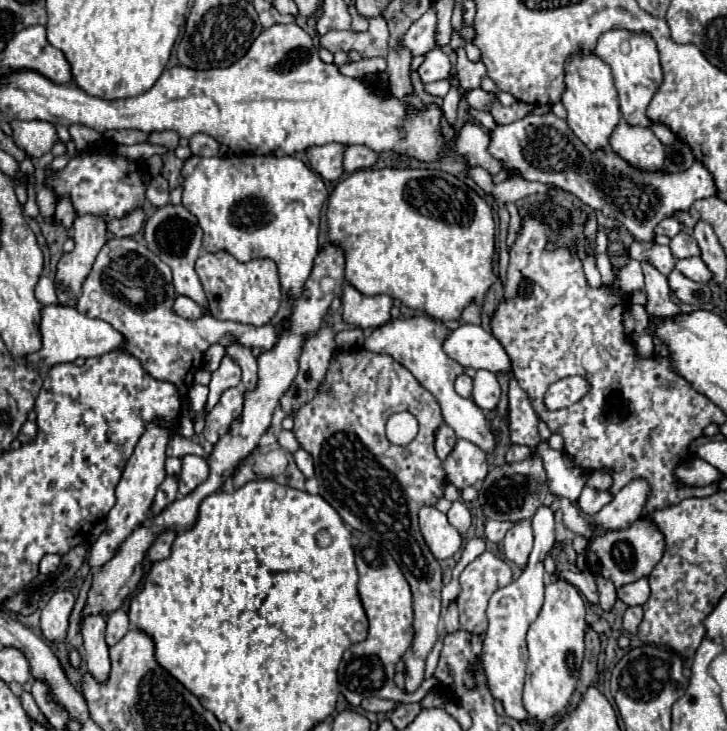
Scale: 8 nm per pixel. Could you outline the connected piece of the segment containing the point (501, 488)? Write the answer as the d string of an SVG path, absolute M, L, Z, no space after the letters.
M537 453L519 463L505 463L501 467L493 467L483 479L483 487L479 491L479 505L487 519L495 521L521 521L531 519L533 513L541 505L549 505L553 501L553 493L547 487L547 477L543 469L543 461Z

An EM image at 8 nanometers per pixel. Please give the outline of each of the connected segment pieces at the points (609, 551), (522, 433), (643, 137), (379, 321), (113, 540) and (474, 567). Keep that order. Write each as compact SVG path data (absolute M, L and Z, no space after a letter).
M637 519L625 531L609 531L593 539L587 547L587 565L595 575L607 577L615 583L615 587L621 587L641 577L647 577L663 557L663 551L665 551L665 539L663 533L657 529L657 525L647 519Z
M511 377L509 381L509 423L511 423L511 441L519 445L529 445L531 449L539 443L537 431L537 413L531 407L527 393L519 387L519 383Z
M621 121L609 137L609 147L633 167L643 171L663 169L663 143L653 135L651 129L641 129L639 125Z
M345 283L341 303L343 303L343 321L349 325L357 325L363 329L367 329L367 327L375 329L391 319L391 315L389 315L391 297L389 295L367 297L367 295L359 293L353 285Z
M149 425L147 431L143 433L143 437L139 439L131 459L127 461L127 467L121 475L121 481L117 485L117 503L113 505L113 509L107 513L107 529L105 533L91 545L89 551L89 565L91 569L99 569L101 565L105 565L115 551L119 549L119 545L145 521L151 517L151 505L153 505L153 497L157 493L157 487L161 485L161 481L165 479L165 447L169 441L171 431L167 427L159 427L159 425Z
M485 551L463 569L459 583L461 583L461 595L457 599L457 605L459 605L459 615L461 615L461 629L467 631L467 633L473 633L473 635L483 635L485 629L487 629L485 609L487 609L489 597L497 589L511 583L511 569L507 567L507 563L501 557Z

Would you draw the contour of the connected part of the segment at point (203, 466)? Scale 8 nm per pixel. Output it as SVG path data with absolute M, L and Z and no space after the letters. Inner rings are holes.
M185 455L183 457L183 469L179 479L179 495L191 493L197 485L201 485L209 475L209 465L203 457L197 455Z

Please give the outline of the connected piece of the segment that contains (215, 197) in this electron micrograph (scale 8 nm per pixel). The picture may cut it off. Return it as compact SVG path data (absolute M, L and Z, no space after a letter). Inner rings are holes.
M191 155L183 167L183 207L187 207L203 229L203 249L209 253L227 251L237 261L269 257L277 263L281 287L287 295L297 297L313 269L313 259L319 251L319 219L327 199L323 179L297 157L273 155L231 155L231 157L199 157Z

